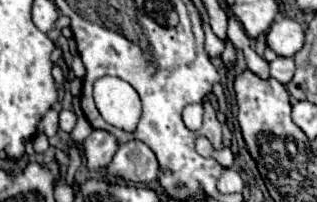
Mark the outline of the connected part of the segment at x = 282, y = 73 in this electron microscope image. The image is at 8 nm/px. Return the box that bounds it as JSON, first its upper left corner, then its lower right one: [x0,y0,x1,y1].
[269,57,295,85]

